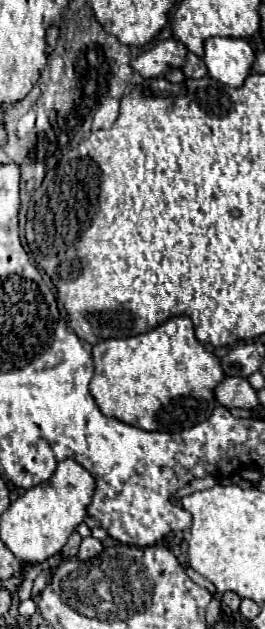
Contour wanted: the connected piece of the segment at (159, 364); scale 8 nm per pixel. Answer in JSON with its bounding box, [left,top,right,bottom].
[90,315,224,433]

